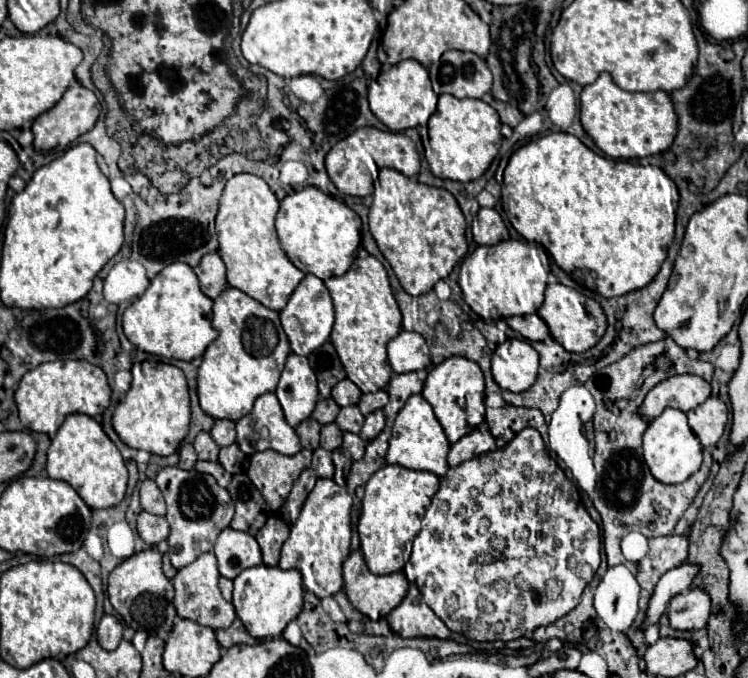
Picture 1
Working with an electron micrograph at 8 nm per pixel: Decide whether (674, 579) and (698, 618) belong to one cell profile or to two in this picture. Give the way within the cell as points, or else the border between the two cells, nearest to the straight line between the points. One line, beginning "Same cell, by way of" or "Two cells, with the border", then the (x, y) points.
Two cells, with the border (666, 613), (666, 611), (668, 610), (668, 603), (675, 596), (677, 596), (677, 594), (685, 592), (685, 590), (688, 590), (691, 587)

